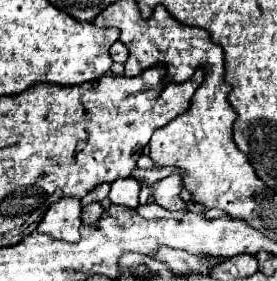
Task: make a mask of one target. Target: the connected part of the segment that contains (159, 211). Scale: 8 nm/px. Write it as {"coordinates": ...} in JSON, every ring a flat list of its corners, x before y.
{"coordinates":[[145,204,145,206,139,206,137,208,137,212,141,214,141,216,145,216,145,220,153,220,153,218,174,218,181,219,186,211,168,211,164,208,159,208,157,204]]}

